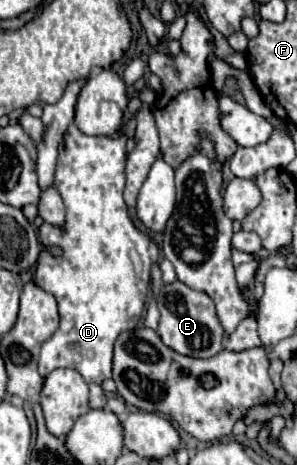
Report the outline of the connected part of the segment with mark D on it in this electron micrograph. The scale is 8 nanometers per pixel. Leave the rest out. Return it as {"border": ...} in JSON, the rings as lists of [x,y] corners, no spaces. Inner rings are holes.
{"border":[[[74,124],[68,126],[64,134],[64,144],[58,152],[54,186],[60,192],[66,206],[66,220],[60,230],[56,226],[40,226],[40,242],[44,246],[60,246],[64,250],[62,258],[54,258],[42,252],[34,272],[34,284],[52,294],[58,300],[60,326],[42,344],[40,350],[40,374],[48,376],[56,368],[74,368],[90,384],[102,384],[112,376],[112,348],[120,332],[134,330],[142,318],[148,288],[150,288],[150,268],[158,260],[156,244],[134,228],[128,208],[122,200],[122,190],[126,182],[126,138],[108,136],[86,136]]]}

